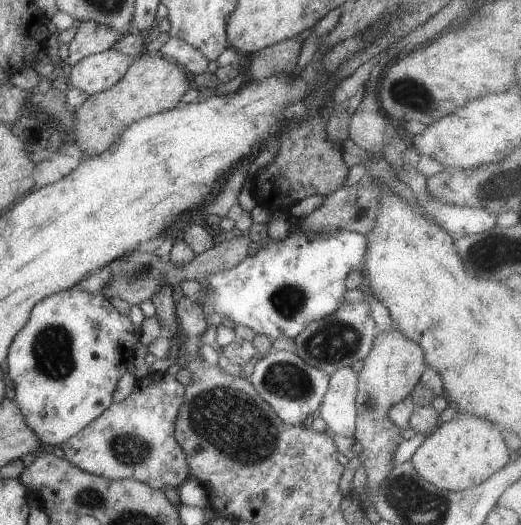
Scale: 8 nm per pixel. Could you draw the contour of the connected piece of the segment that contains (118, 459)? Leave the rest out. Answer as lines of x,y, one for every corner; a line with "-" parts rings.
152,372
138,379
130,394
122,401
111,403
96,419
80,428
58,447
64,459
82,471
108,479
142,482
162,493
166,487
176,487
190,477
184,452
174,437
175,419
183,398
184,386
165,372

